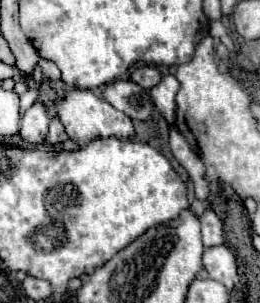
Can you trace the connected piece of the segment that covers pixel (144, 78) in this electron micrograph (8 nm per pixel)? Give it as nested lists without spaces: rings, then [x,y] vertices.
[[[143,65],[143,67],[133,69],[131,79],[133,79],[137,85],[141,85],[141,87],[151,89],[151,87],[155,87],[155,85],[161,81],[161,73],[159,73],[159,69],[157,69],[157,67]]]

